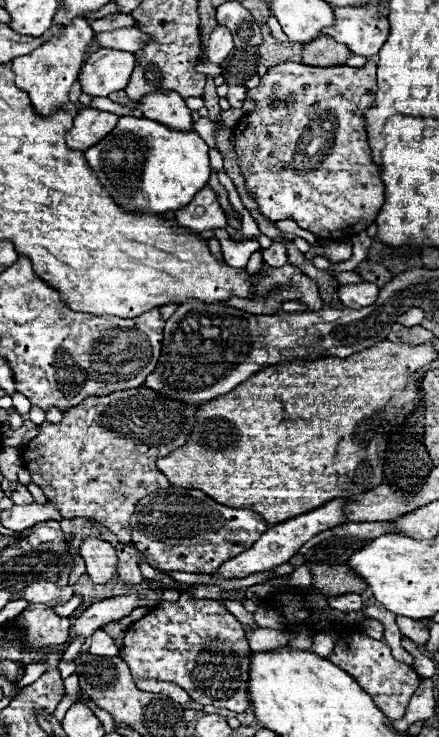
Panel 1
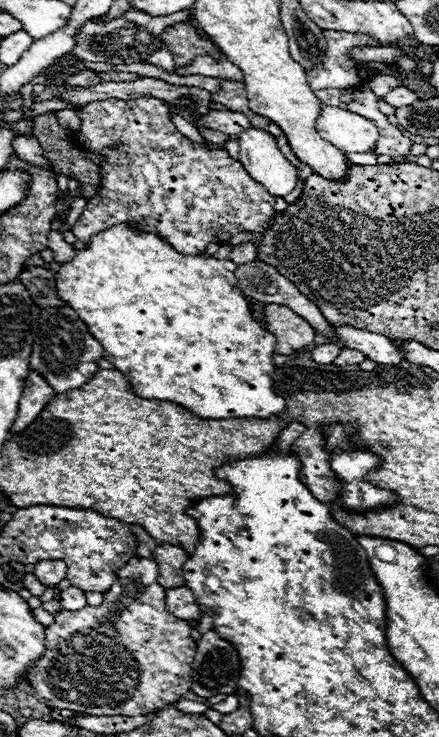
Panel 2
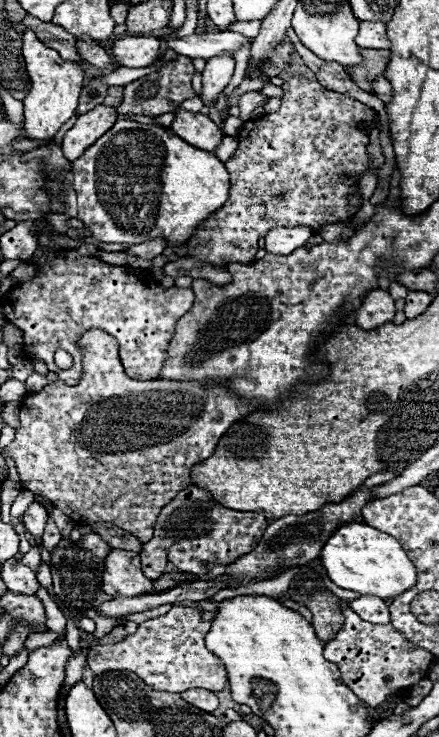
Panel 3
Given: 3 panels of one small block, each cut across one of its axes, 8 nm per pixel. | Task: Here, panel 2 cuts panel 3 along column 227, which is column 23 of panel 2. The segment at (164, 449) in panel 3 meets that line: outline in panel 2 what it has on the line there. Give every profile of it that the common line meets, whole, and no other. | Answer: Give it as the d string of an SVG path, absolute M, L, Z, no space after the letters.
M30 370L24 390L22 390L20 404L18 404L18 418L14 420L12 434L26 430L38 418L38 412L46 408L50 398L54 398L54 394L56 392L50 388L50 384L38 372Z

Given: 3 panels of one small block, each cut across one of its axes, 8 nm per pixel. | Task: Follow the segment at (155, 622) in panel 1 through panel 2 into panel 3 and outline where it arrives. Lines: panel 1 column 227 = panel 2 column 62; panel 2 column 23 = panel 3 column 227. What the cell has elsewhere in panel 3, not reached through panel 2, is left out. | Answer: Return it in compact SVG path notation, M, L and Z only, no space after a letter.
M172 606L164 616L138 624L134 634L128 634L118 644L96 644L88 652L88 666L92 674L104 674L112 670L128 670L138 674L148 686L162 692L184 692L190 688L206 688L218 692L228 682L224 664L204 646L204 634L210 630L210 622L202 622L202 614L194 608Z

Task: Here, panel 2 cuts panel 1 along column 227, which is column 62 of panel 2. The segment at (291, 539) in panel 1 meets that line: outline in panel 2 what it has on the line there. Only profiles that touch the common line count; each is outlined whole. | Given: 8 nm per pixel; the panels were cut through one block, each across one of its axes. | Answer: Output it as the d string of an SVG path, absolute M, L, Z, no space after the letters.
M58 560L50 562L38 562L34 566L34 576L44 584L44 586L56 586L60 580L66 578L66 564Z

